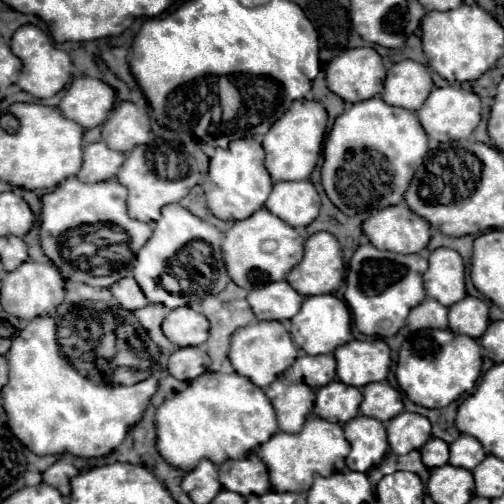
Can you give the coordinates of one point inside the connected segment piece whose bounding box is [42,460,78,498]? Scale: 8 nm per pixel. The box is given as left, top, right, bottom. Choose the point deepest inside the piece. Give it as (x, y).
(58, 475)

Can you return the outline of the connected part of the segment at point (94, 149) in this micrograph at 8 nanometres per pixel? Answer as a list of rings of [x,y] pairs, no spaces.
[[[102,140],[84,146],[84,164],[78,172],[82,182],[104,182],[116,176],[120,164],[124,162],[124,154],[110,150]]]

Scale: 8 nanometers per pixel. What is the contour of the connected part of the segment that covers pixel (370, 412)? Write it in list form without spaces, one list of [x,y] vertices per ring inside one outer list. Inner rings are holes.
[[[388,382],[366,384],[362,388],[362,394],[364,394],[364,400],[360,404],[360,412],[380,422],[388,422],[392,416],[400,414],[404,408],[400,400],[400,392],[394,390]]]

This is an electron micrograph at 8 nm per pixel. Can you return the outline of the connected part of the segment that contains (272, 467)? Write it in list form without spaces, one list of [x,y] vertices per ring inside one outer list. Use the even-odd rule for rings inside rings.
[[[310,416],[306,420],[302,432],[298,432],[298,434],[276,432],[268,442],[260,444],[254,452],[268,468],[272,490],[276,490],[276,492],[304,492],[312,486],[314,474],[330,476],[334,472],[340,472],[346,466],[344,460],[350,452],[350,444],[344,438],[340,424],[320,420],[318,416]]]

